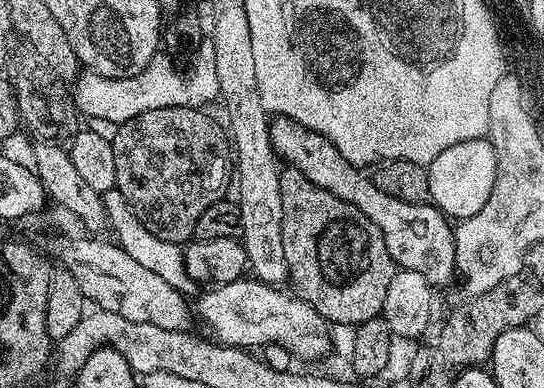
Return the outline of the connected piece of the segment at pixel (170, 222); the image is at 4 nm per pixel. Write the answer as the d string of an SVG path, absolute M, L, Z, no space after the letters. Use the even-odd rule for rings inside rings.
M179 105L152 108L115 128L111 142L114 147L116 187L122 191L138 219L148 231L178 244L189 242L194 235L202 211L227 196L234 173L234 153L227 130L197 106Z

